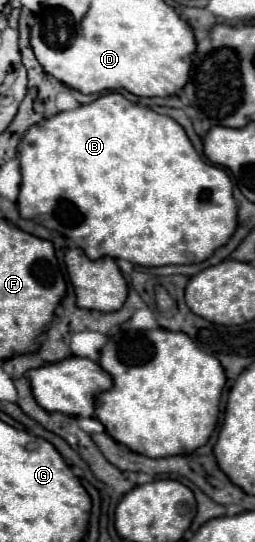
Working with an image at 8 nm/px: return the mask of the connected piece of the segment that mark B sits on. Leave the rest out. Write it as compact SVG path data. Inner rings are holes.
M110 92L100 96L98 100L90 104L82 104L74 110L60 112L56 116L50 116L42 120L40 124L34 124L22 138L22 150L18 154L20 170L22 170L22 184L20 184L20 196L18 196L18 210L22 218L34 220L46 228L52 228L60 232L62 236L70 238L76 246L80 246L88 258L96 260L102 256L128 260L138 266L168 266L168 264L198 264L210 258L218 248L222 248L230 236L236 230L238 224L238 208L236 200L232 196L232 180L226 174L224 168L218 168L214 164L208 164L200 158L200 154L194 150L192 142L188 140L184 128L174 122L170 116L162 116L150 108L140 108L136 104L130 104L122 94Z

